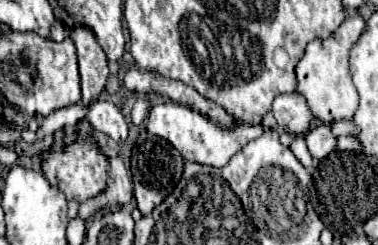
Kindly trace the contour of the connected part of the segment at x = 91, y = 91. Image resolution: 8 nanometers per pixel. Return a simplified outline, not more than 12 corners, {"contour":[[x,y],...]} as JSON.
{"contour":[[74,28],[82,104],[96,102],[108,80],[108,58],[92,30]]}

